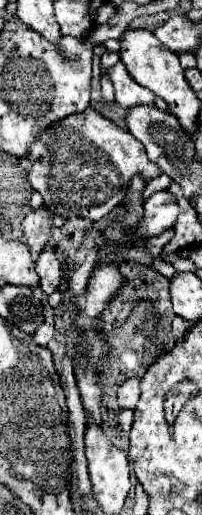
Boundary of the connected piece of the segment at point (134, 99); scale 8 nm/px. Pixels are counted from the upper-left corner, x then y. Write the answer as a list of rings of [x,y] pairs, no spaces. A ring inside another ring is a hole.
[[[117,63],[111,69],[101,71],[101,77],[109,77],[111,79],[113,87],[115,87],[115,101],[117,101],[117,105],[121,105],[125,109],[127,107],[135,107],[135,105],[143,105],[143,103],[151,105],[153,99],[155,99],[155,95],[149,89],[141,87],[129,75],[129,71],[125,69],[123,63]]]

